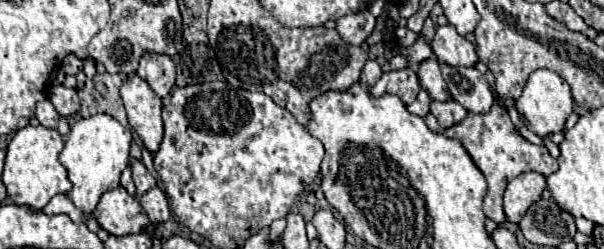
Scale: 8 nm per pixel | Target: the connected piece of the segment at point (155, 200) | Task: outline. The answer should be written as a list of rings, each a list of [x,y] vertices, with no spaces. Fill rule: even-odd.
[[[153,186],[153,188],[151,188],[147,194],[143,194],[139,200],[141,200],[141,204],[143,204],[147,216],[149,216],[155,224],[169,220],[169,216],[171,216],[169,200],[167,200],[165,192],[163,192],[159,186]]]

